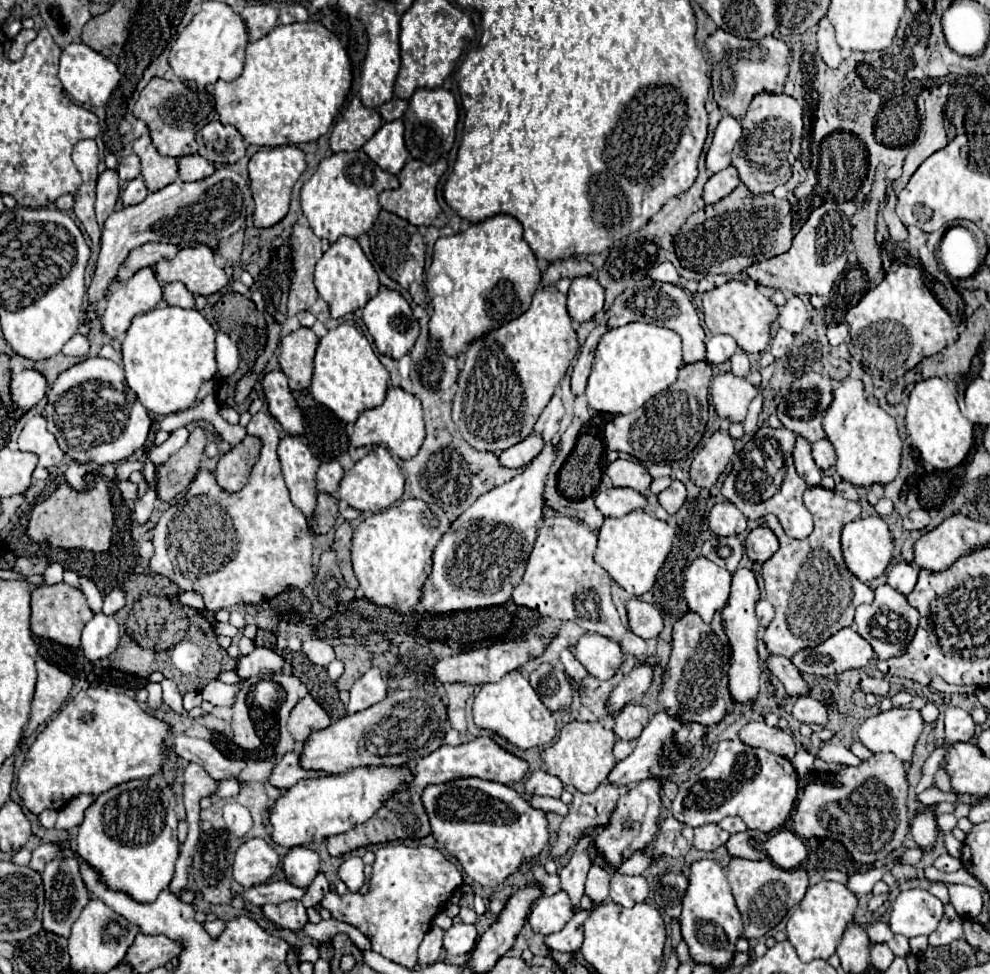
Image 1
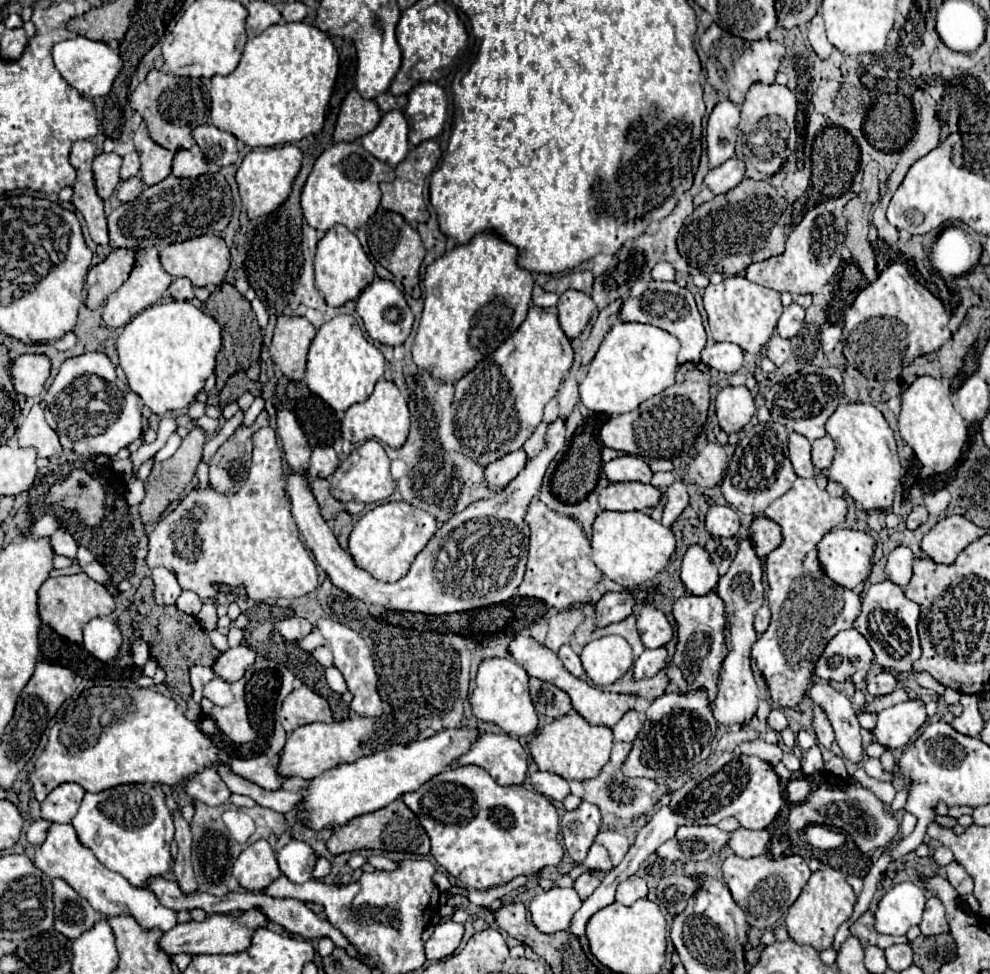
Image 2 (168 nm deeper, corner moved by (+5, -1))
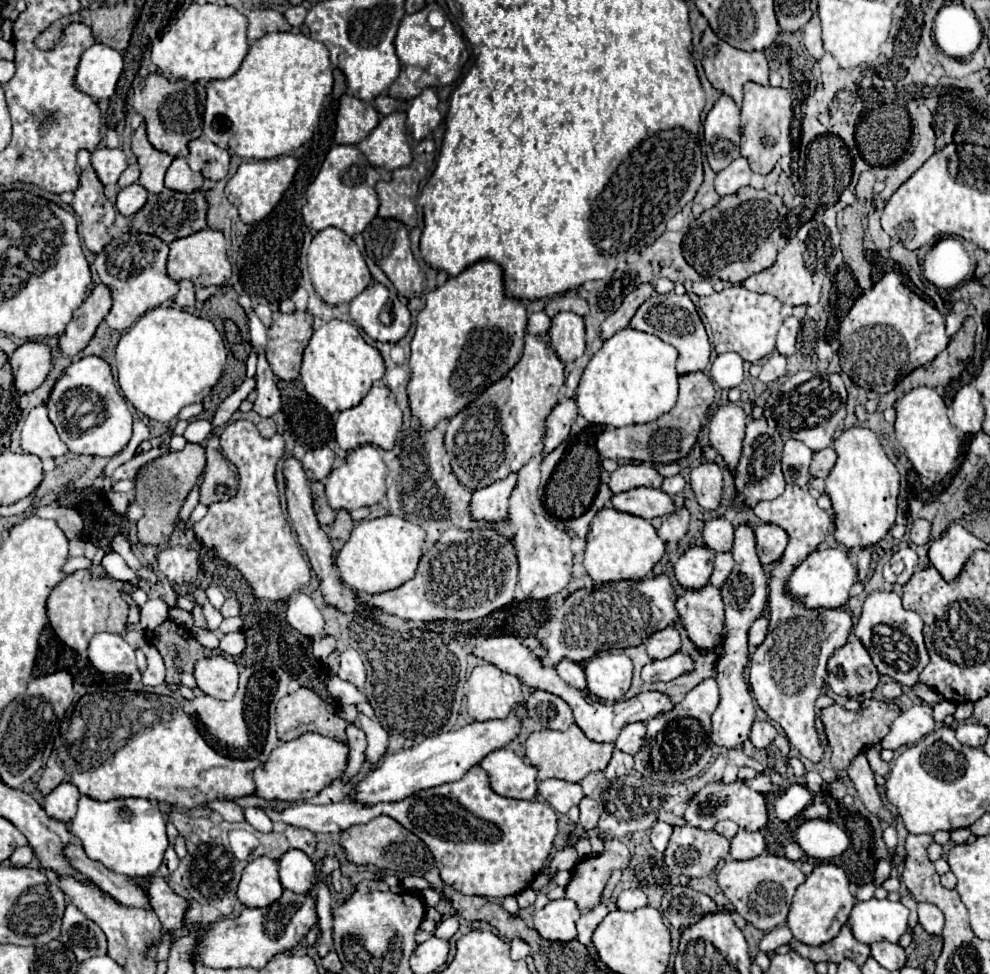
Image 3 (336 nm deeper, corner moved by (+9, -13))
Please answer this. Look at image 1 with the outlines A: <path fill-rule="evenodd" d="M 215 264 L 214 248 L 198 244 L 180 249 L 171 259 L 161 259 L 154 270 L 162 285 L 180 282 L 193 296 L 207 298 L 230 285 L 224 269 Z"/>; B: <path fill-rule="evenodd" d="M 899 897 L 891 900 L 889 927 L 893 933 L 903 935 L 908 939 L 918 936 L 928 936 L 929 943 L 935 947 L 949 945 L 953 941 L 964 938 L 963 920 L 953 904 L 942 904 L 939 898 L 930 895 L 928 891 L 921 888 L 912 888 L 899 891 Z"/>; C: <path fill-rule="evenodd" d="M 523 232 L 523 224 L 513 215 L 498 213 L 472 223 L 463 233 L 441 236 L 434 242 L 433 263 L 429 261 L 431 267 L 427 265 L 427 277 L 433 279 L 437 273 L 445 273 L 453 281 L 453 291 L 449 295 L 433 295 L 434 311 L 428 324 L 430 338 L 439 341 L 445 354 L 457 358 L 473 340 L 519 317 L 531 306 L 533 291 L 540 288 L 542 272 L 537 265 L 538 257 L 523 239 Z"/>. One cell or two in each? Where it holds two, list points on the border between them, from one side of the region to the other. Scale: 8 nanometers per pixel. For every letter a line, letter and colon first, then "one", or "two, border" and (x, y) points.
A: one
B: two, border (944, 904), (944, 912), (940, 921), (928, 936)
C: one

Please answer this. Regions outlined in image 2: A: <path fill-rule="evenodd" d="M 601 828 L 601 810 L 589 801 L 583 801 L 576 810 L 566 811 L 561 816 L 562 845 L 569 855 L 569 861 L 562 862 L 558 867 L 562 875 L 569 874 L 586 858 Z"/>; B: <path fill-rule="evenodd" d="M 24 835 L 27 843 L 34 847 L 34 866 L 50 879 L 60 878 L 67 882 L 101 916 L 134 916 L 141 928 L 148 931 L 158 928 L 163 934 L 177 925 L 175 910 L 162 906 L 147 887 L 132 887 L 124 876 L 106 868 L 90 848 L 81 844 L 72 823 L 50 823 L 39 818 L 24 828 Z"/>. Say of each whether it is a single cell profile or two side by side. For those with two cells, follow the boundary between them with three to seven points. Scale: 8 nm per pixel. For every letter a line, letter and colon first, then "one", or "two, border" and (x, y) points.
A: one
B: two, border (50, 823), (47, 827), (45, 838), (34, 848)

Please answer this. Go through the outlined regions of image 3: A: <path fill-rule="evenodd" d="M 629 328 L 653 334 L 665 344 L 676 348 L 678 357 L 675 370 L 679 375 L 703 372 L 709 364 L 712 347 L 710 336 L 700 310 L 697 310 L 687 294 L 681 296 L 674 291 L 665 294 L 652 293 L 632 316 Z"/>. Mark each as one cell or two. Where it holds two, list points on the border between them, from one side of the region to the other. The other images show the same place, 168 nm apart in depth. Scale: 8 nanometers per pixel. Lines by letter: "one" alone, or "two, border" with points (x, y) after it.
A: one

